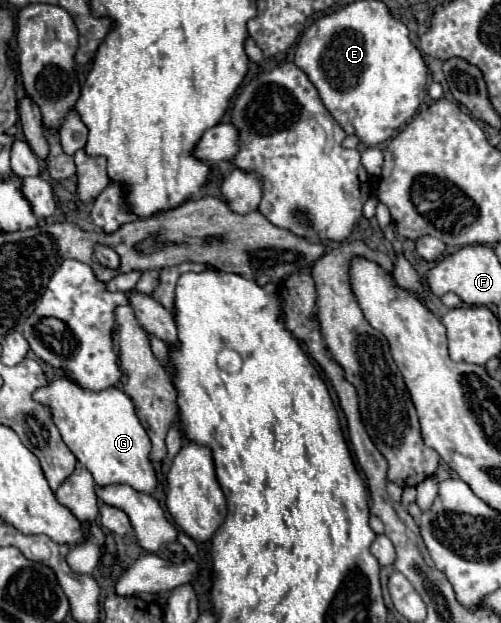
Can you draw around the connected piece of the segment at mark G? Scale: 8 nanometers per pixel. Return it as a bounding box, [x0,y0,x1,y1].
[32,374,156,494]

